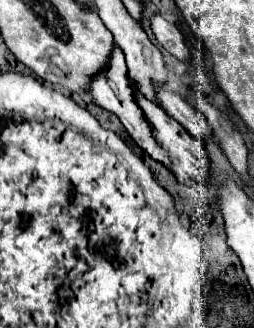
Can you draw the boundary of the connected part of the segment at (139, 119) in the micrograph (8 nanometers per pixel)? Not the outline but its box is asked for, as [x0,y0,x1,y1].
[90,46,172,170]

